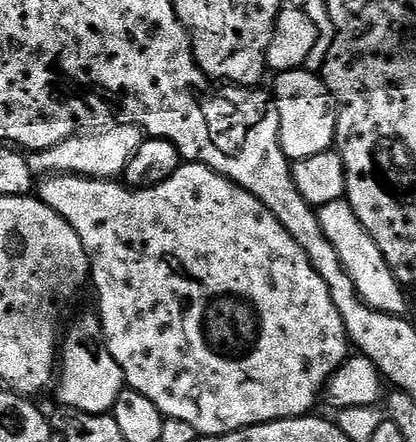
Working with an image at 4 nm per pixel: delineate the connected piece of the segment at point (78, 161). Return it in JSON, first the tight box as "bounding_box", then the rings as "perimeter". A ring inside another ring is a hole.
{"bounding_box":[30,127,145,181],"perimeter":[[[109,127],[97,130],[87,137],[67,139],[50,149],[35,152],[31,156],[30,162],[33,172],[36,173],[59,173],[78,175],[85,179],[116,181],[123,176],[126,165],[130,165],[130,161],[134,161],[134,153],[138,153],[145,138],[144,132],[139,127]]]}

